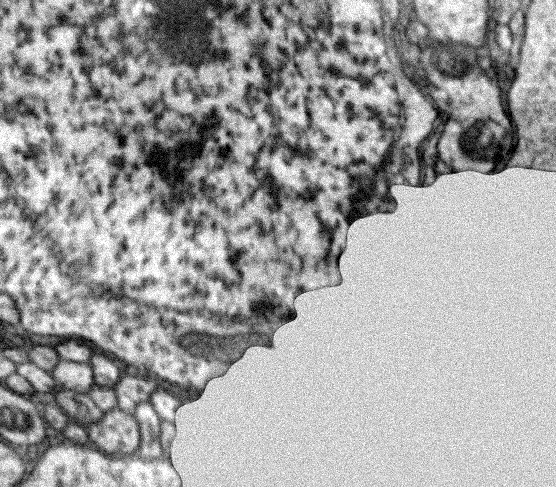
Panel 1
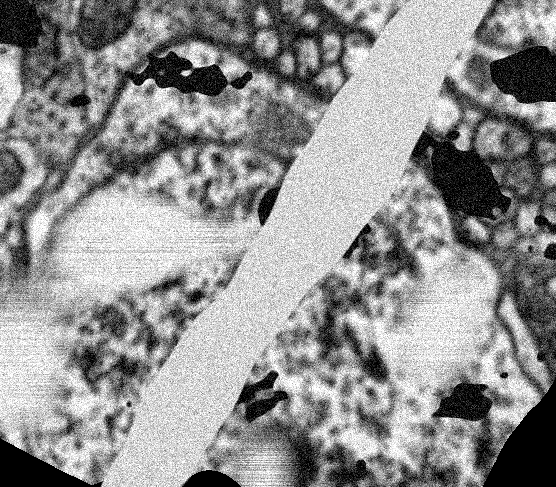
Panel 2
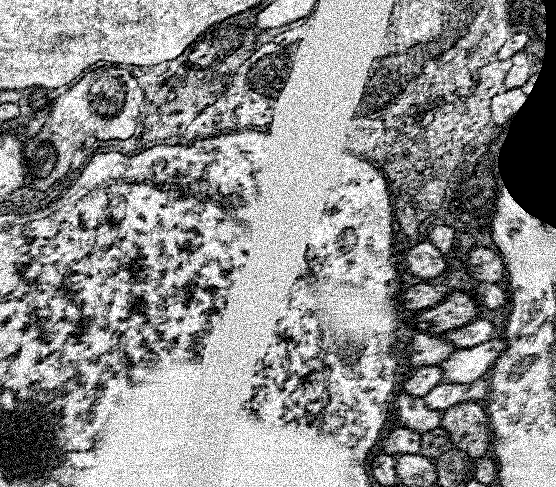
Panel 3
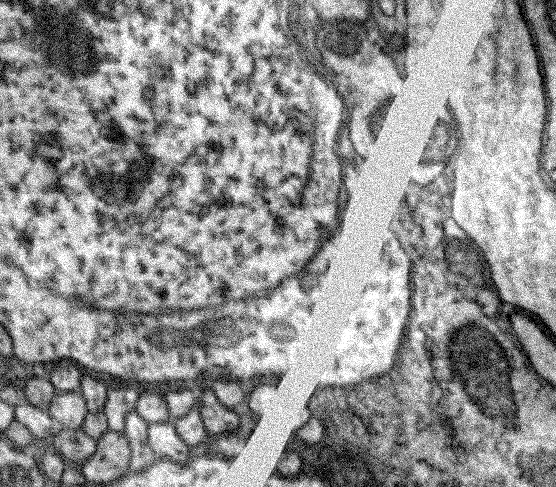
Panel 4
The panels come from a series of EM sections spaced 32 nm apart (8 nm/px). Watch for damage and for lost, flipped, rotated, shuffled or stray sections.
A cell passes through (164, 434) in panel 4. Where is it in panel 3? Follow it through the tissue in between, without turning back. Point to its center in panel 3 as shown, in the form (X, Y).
(469, 365)

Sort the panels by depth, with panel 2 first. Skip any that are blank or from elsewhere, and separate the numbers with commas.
2, 3, 1, 4

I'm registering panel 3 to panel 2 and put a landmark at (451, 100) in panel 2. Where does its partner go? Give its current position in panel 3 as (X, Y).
(487, 363)

